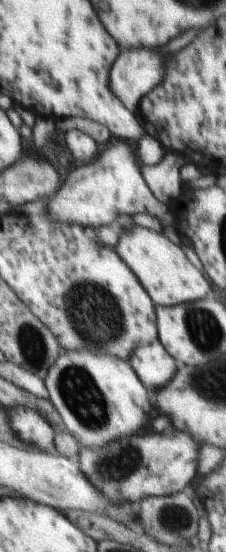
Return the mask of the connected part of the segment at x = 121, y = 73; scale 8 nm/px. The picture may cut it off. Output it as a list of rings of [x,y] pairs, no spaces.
[[[130,49],[121,57],[121,65],[113,69],[115,95],[137,113],[143,97],[163,81],[165,63],[165,58],[151,49]]]

